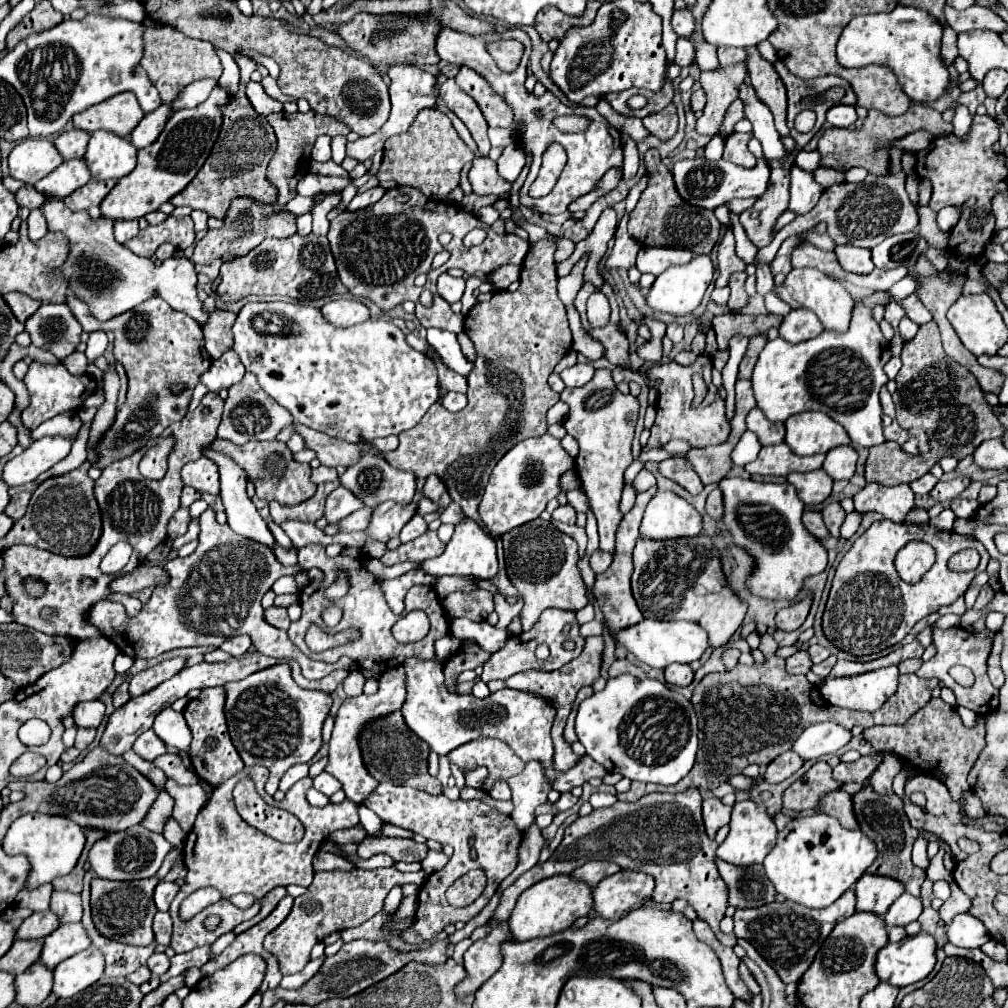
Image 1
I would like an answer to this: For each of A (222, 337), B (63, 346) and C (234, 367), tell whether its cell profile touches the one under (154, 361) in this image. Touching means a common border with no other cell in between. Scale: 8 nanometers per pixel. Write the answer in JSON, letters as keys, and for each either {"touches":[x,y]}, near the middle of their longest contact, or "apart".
{"A":{"touches":[204,344]},"B":{"touches":[74,316]},"C":{"touches":[206,370]}}

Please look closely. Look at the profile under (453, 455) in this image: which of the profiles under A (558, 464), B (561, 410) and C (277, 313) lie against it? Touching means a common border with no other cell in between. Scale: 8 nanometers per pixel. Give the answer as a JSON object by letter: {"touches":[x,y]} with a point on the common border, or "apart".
{"A":{"touches":[490,474]},"B":{"touches":[548,410]},"C":{"touches":[418,422]}}

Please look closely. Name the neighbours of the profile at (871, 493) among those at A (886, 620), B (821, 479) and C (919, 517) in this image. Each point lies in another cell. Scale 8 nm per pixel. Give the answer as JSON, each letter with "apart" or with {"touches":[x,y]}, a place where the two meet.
{"A":{"touches":[893,521]},"B":"apart","C":{"touches":[908,513]}}

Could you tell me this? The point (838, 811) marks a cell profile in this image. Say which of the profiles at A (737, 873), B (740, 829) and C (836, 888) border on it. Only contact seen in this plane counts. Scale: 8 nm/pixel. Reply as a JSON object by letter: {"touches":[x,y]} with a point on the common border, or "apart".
{"A":"apart","B":"apart","C":{"touches":[837,820]}}

